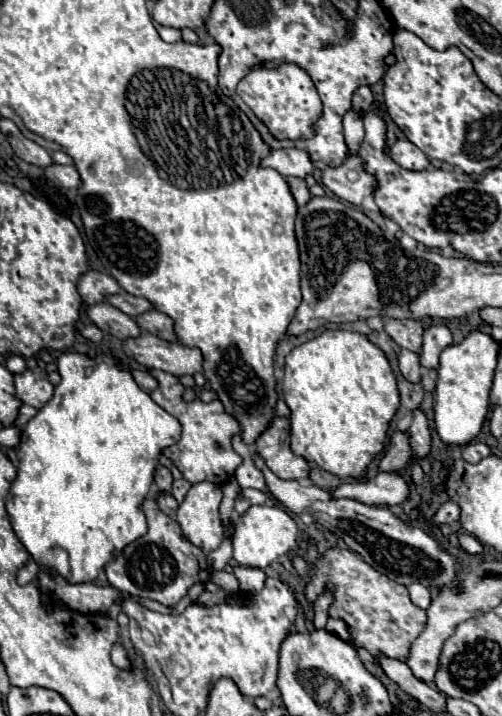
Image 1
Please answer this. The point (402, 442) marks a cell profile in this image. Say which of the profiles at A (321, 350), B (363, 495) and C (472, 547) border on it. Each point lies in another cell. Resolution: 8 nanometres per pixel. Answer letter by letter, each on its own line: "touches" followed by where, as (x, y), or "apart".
A: touches (386, 443)
B: touches (389, 471)
C: apart

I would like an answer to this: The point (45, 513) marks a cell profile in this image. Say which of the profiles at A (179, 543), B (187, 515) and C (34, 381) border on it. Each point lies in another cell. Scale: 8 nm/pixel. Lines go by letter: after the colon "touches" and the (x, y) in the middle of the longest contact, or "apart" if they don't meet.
A: touches (136, 538)
B: apart
C: touches (49, 399)

